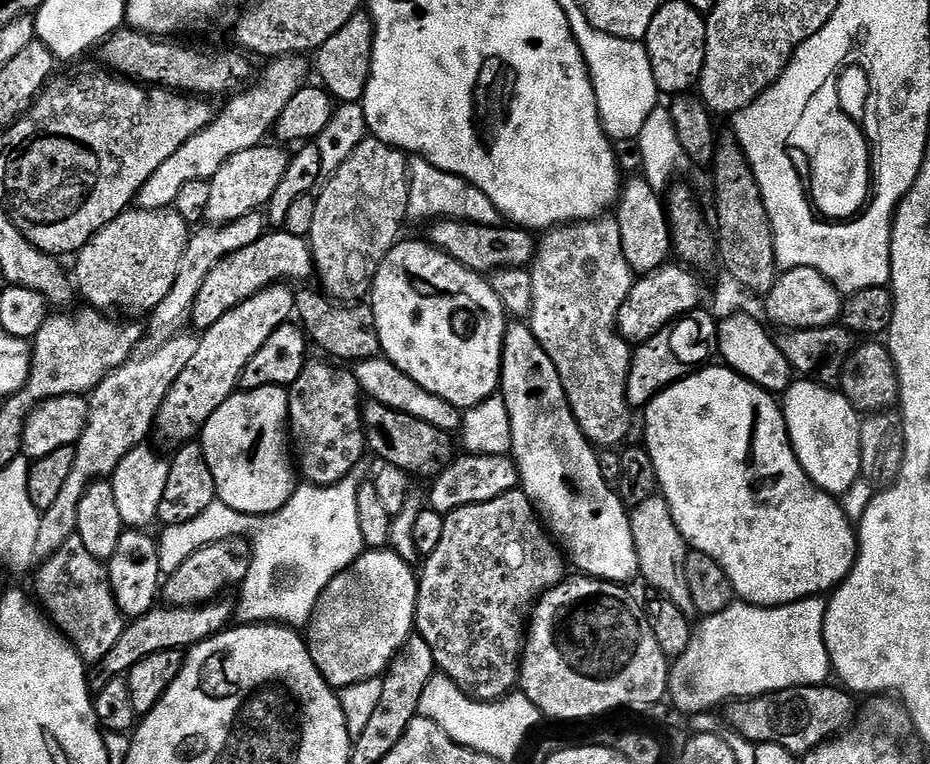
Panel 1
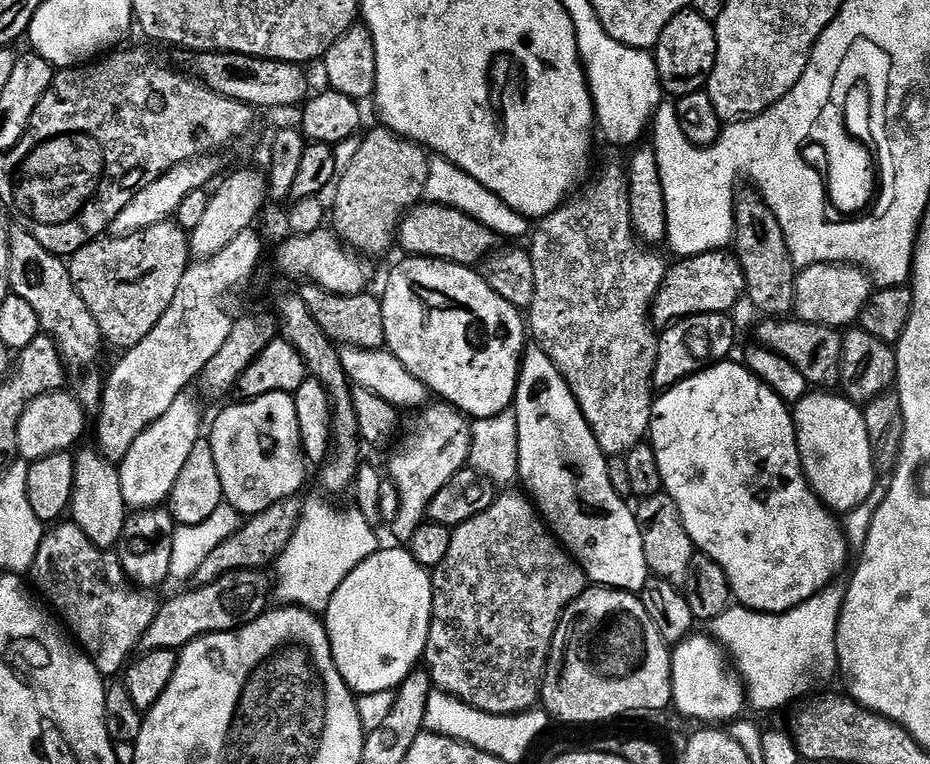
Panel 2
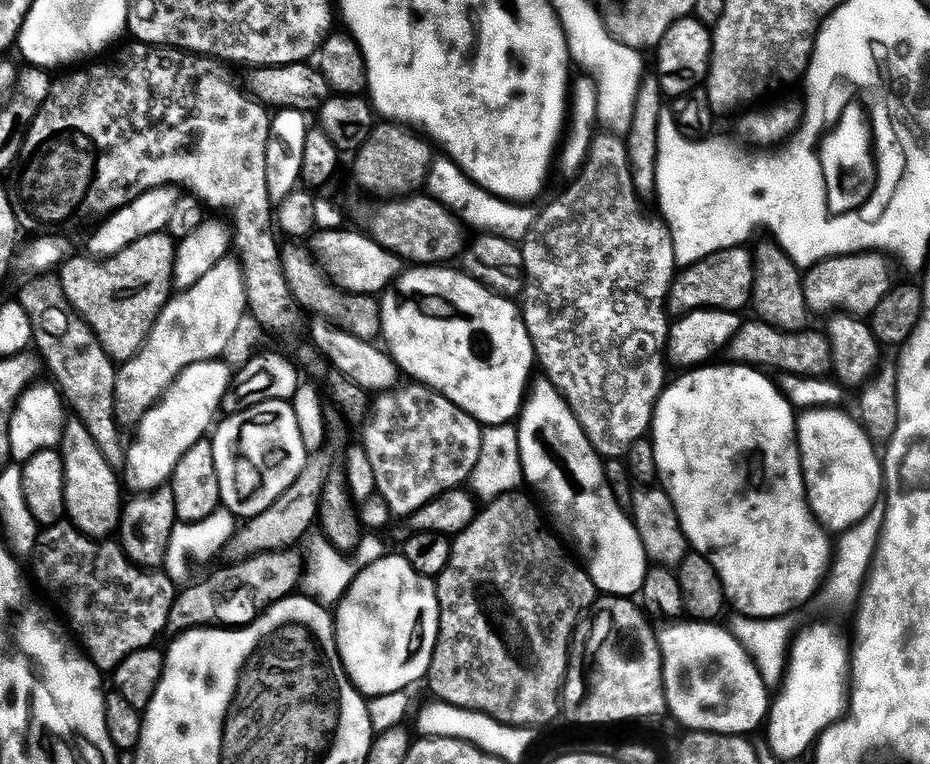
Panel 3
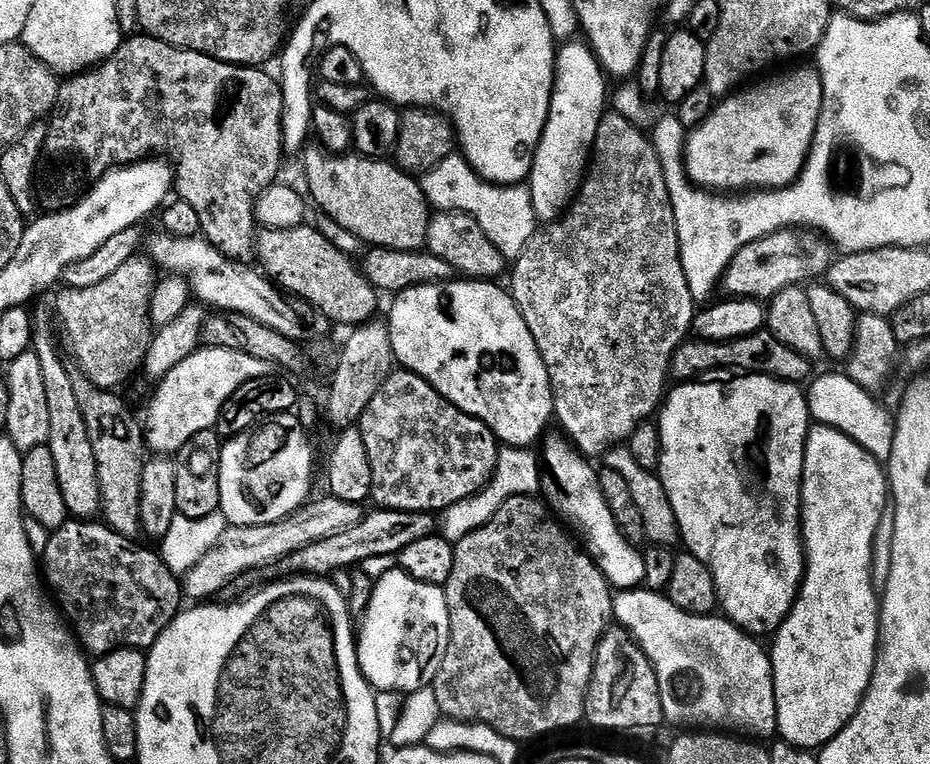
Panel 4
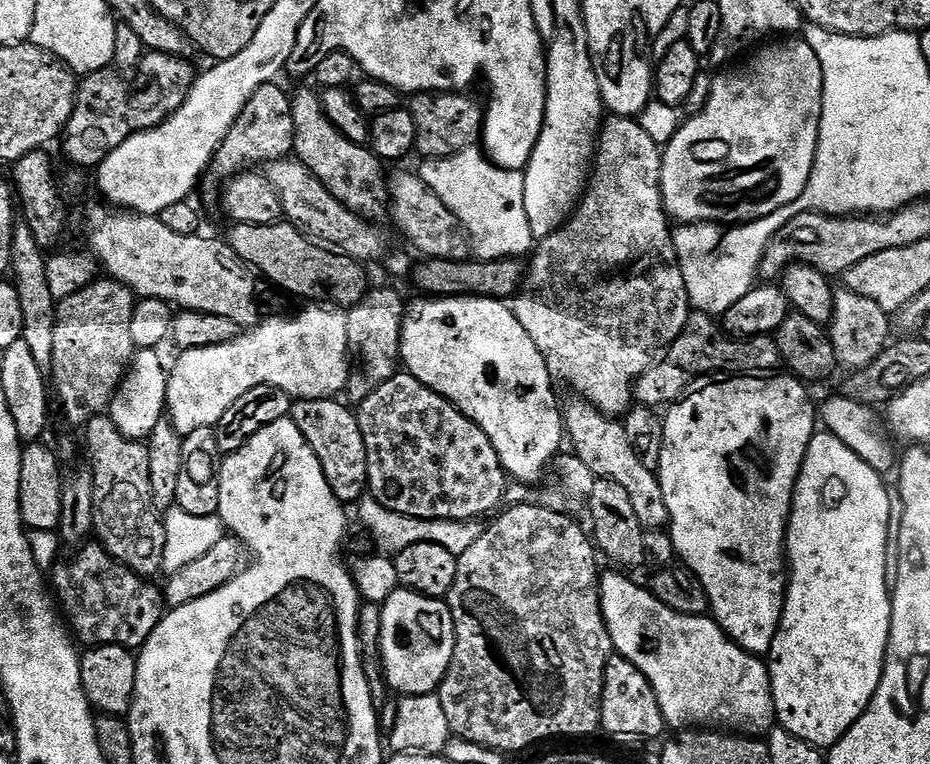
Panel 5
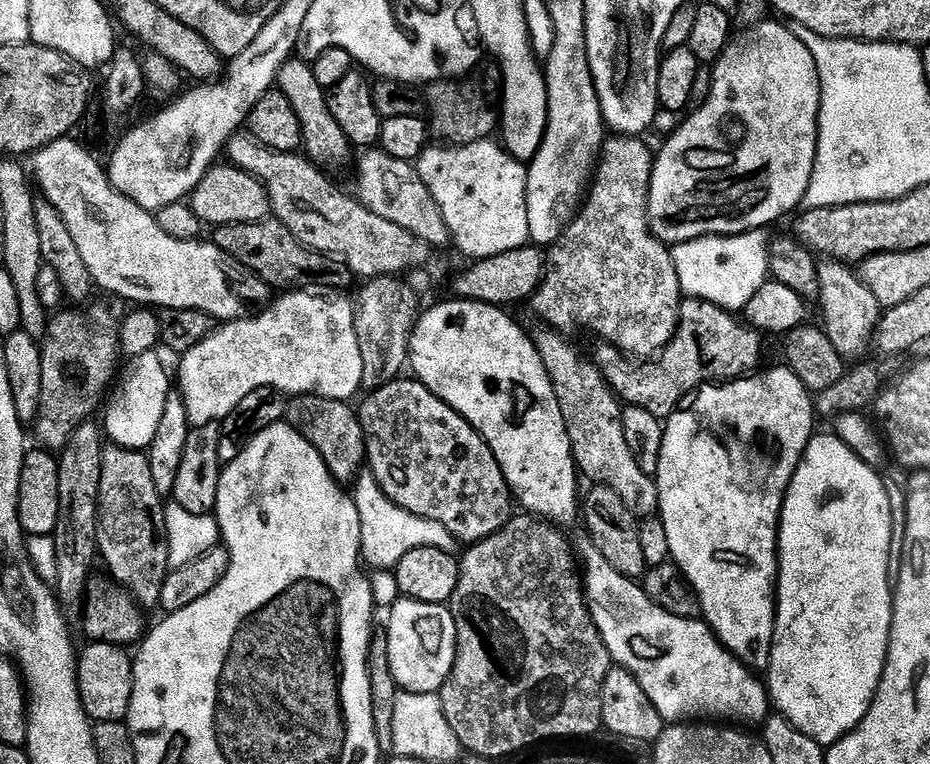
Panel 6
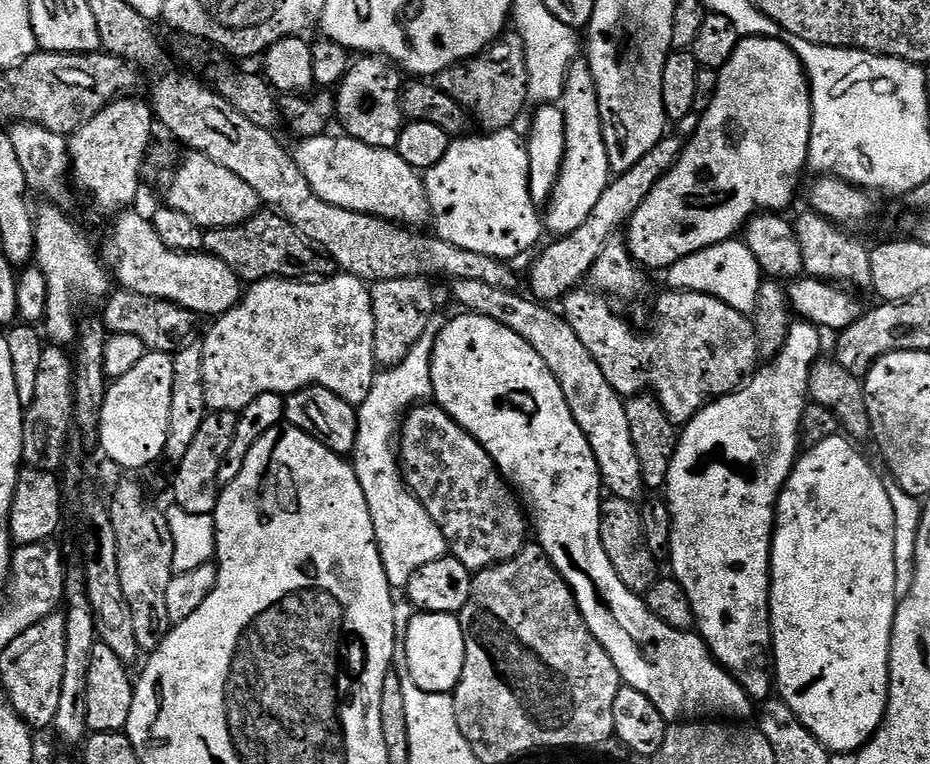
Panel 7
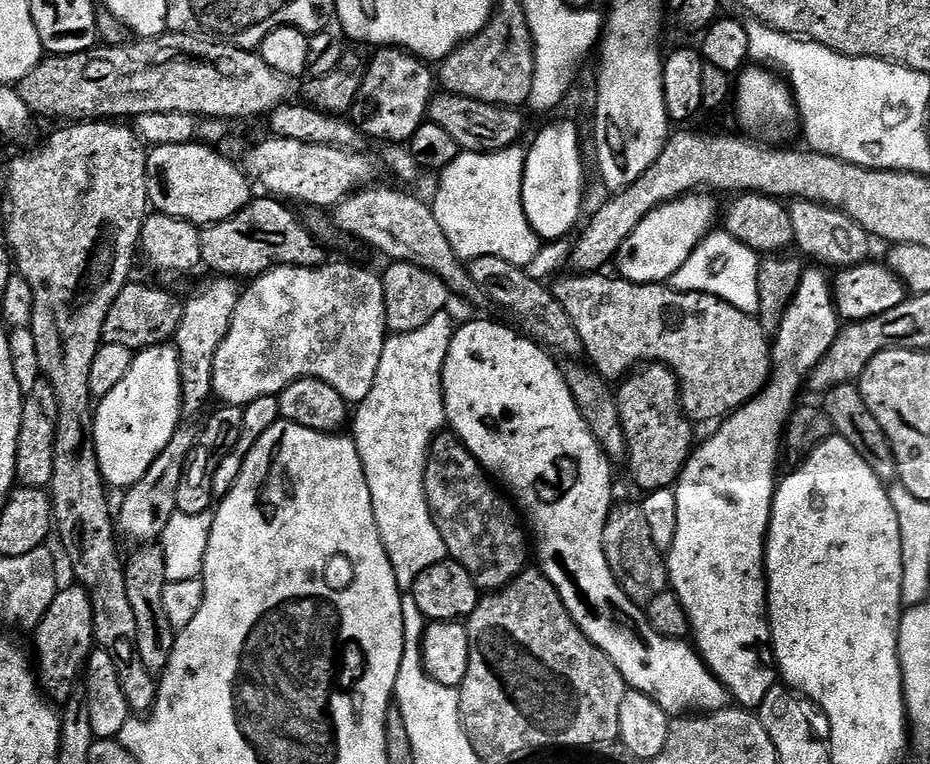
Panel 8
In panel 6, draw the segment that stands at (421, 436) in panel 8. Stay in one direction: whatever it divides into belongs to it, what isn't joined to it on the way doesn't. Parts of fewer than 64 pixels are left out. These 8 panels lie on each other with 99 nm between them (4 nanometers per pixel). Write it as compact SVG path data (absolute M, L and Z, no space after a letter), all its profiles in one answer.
M361 471L354 480L355 486L354 499L360 514L360 549L365 565L373 564L376 568L392 570L400 565L402 558L406 558L406 554L410 554L412 550L437 548L443 552L457 551L458 542L452 537L450 530L446 530L446 526L415 516L393 500L389 500L371 471Z

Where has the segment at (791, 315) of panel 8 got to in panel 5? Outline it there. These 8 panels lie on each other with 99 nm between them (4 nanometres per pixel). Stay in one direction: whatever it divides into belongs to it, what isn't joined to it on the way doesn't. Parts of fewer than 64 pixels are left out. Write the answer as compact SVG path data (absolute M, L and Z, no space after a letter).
M780 374L724 378L721 384L708 384L677 400L663 417L664 445L658 469L677 557L702 582L711 615L721 630L739 648L761 658L771 650L784 612L788 515L806 450L818 431L818 412L812 409L807 387L791 374L776 375Z

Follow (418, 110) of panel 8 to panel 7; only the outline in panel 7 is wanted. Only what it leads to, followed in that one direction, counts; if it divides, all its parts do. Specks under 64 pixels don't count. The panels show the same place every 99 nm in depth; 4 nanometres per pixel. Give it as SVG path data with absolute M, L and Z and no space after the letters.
M364 54L353 59L352 67L341 78L334 92L335 119L345 128L347 135L358 142L366 142L371 148L395 149L401 130L406 123L400 109L402 87L401 69L386 56Z

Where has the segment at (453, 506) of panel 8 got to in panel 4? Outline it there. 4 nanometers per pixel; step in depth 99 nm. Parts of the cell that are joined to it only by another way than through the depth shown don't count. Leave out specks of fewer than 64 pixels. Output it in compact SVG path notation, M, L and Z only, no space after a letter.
M394 370L386 378L384 387L374 398L370 398L370 406L366 406L366 414L362 414L358 429L362 436L362 441L366 444L366 454L369 455L370 468L373 470L373 486L371 499L377 500L375 503L382 508L398 510L399 512L430 512L433 514L443 513L444 509L478 494L488 484L488 480L496 472L496 454L498 451L498 441L496 436L478 418L466 414L461 408L455 408L447 398L438 394L421 378L418 374L407 370Z

